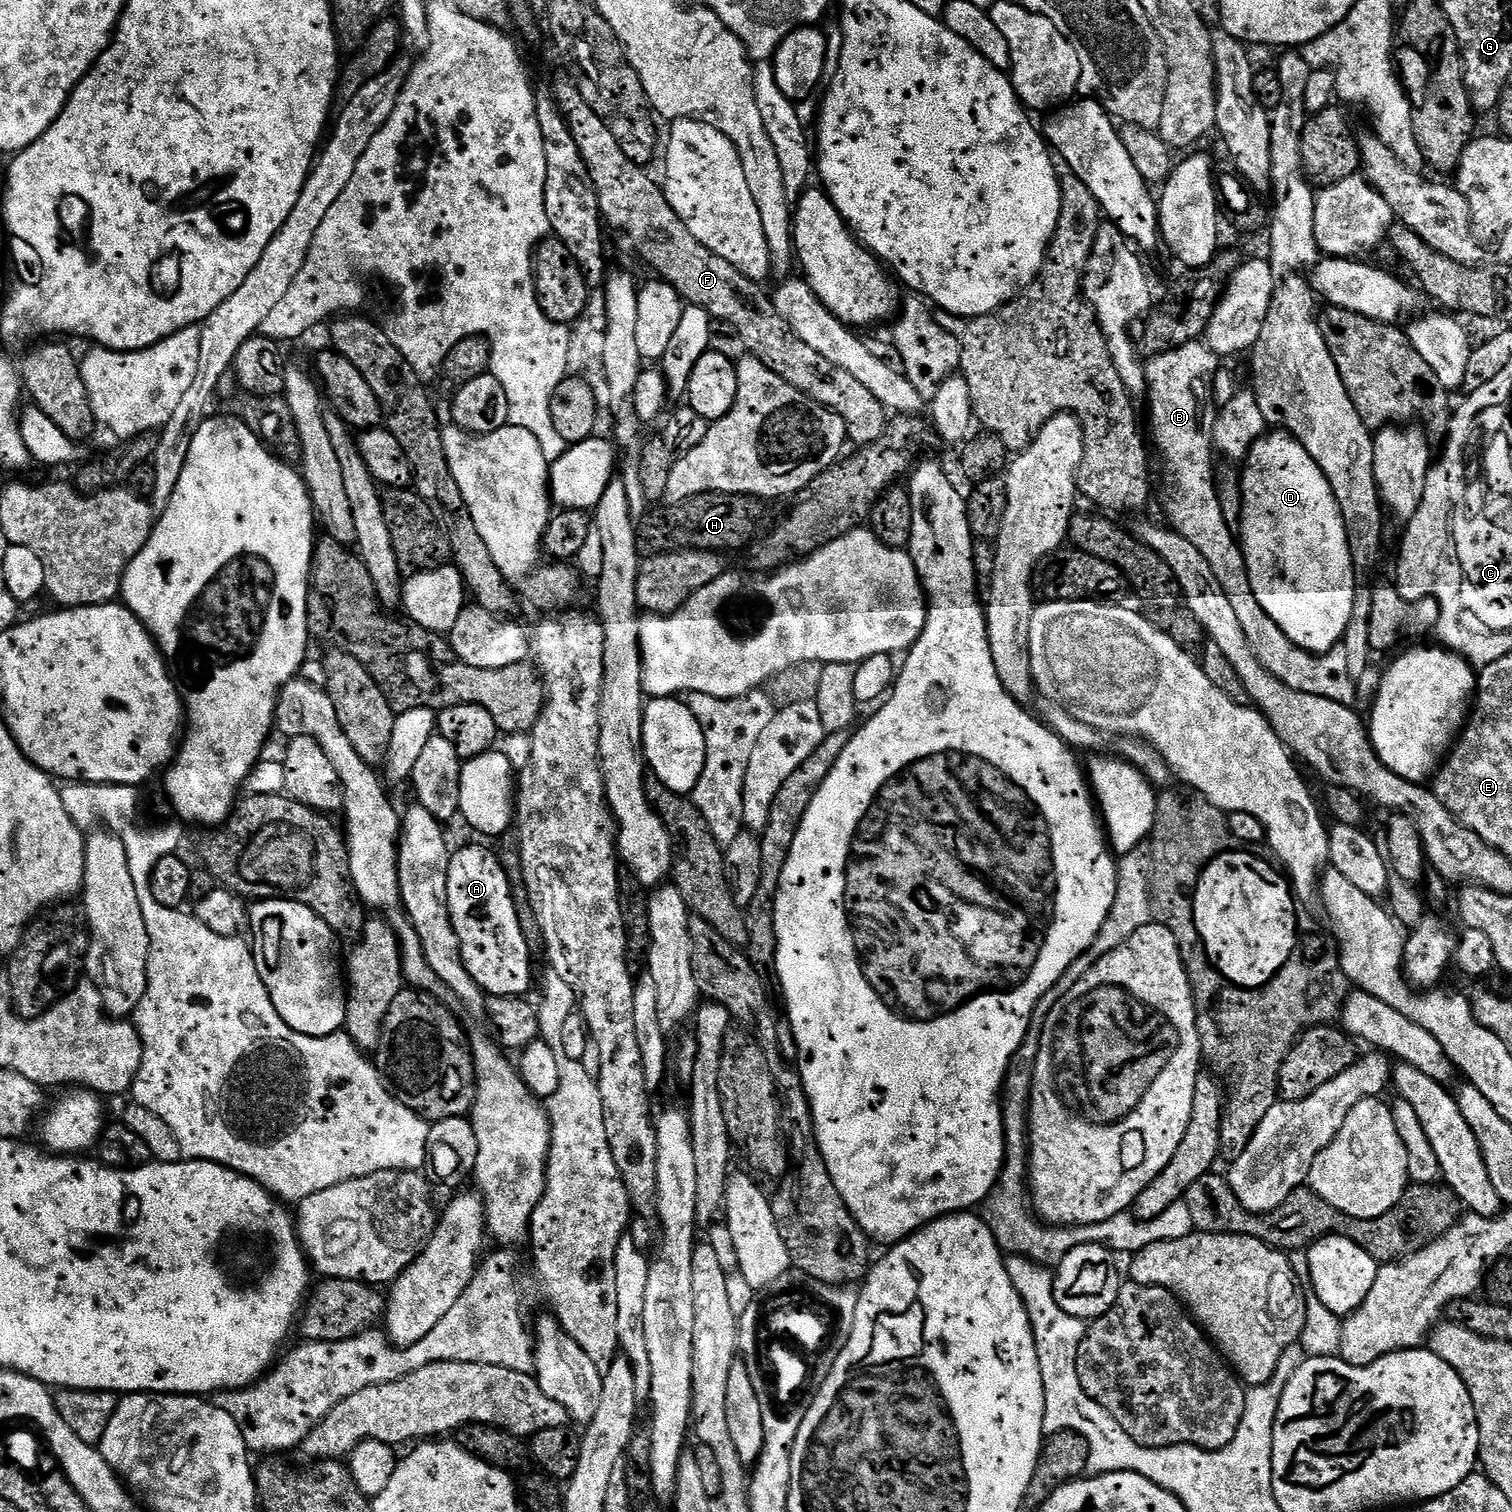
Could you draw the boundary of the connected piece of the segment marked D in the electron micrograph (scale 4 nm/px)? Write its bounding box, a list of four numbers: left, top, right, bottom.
[1238,430,1356,654]

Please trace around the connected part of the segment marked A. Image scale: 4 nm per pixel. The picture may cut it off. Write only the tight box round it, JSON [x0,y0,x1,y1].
[448,844,534,996]

